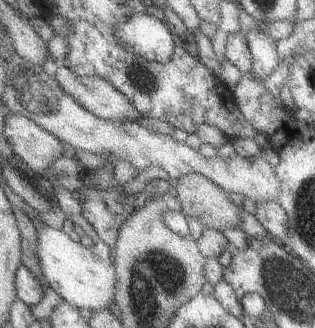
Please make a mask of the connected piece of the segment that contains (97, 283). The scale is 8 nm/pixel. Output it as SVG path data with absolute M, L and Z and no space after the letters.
M44 225L38 230L38 261L48 286L75 308L114 310L116 296L116 270L111 262L110 246L103 241L89 248L74 242L70 236L55 227Z

